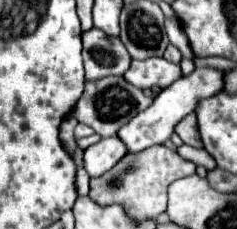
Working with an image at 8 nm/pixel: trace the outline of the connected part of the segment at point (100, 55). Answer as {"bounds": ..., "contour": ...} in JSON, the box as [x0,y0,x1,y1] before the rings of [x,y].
{"bounds":[82,29,130,81],"contour":[[[90,29],[82,33],[82,41],[86,81],[104,79],[110,75],[124,75],[130,67],[130,55],[120,39],[108,37],[104,31],[98,29]]]}

